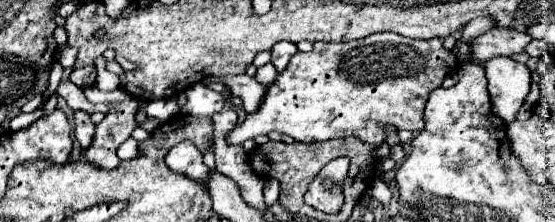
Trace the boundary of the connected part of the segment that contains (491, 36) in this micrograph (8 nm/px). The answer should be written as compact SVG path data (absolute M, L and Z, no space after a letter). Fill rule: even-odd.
M493 27L471 43L471 55L475 63L485 65L489 57L509 57L513 53L521 53L529 41L531 41L529 33Z

